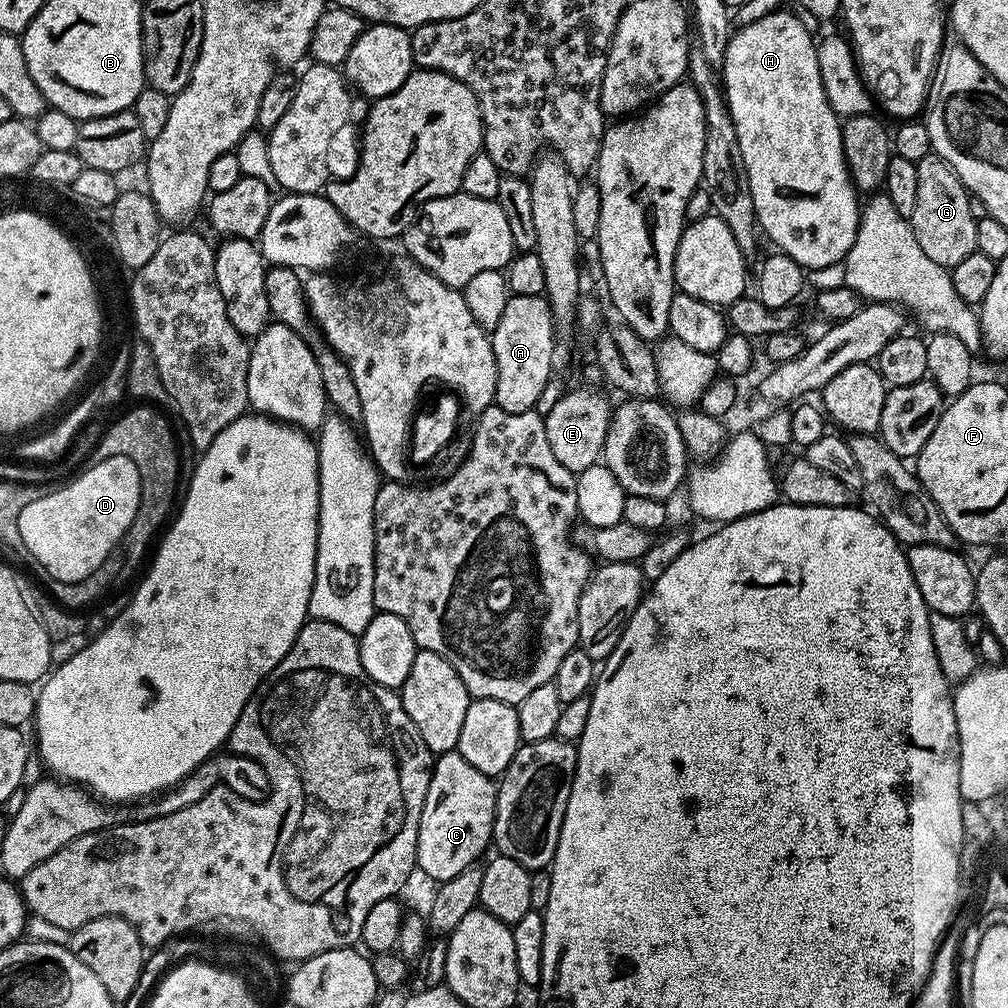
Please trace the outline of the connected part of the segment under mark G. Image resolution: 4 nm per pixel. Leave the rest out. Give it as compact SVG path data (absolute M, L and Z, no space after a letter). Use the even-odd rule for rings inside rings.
M935 154L916 163L918 170L918 199L910 223L918 246L926 258L938 262L938 266L951 270L972 252L976 251L977 213L972 213L973 197L964 183L956 177L956 171L940 156Z

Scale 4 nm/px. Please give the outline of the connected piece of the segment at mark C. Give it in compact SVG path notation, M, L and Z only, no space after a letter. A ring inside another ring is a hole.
M445 752L435 757L418 826L416 868L419 871L424 871L435 882L443 882L479 861L476 859L493 843L496 789L493 777L474 770L459 752Z

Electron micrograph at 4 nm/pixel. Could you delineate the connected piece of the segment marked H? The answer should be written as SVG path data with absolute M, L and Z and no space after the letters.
M781 10L774 14L766 14L766 18L758 18L758 22L737 27L733 31L730 42L726 46L726 54L722 65L722 93L734 122L734 130L738 130L738 146L742 146L742 158L746 162L746 174L750 178L750 194L754 194L754 210L759 231L764 232L777 244L781 253L788 255L805 270L832 266L843 261L850 246L854 246L856 232L860 229L861 197L852 182L848 171L847 159L843 152L843 130L841 117L835 114L827 100L823 89L822 74L819 73L817 41L808 33L808 28L792 12Z

